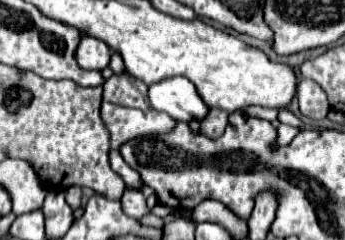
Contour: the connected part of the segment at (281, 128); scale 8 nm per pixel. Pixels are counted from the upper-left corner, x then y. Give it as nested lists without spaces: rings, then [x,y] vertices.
[[[279,124],[277,126],[277,144],[279,146],[285,146],[285,144],[289,144],[291,140],[293,140],[293,136],[299,132],[299,128],[291,128],[291,126],[285,126],[285,124]]]

